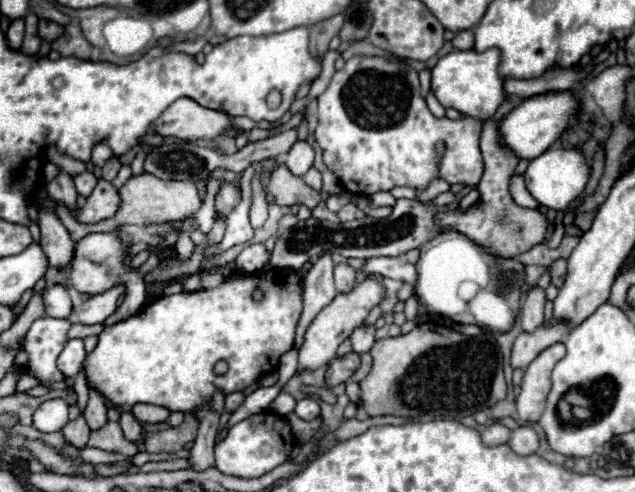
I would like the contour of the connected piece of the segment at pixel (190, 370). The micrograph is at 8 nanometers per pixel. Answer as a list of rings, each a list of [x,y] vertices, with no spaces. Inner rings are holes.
[[[269,270],[269,272],[257,272],[257,274],[237,274],[229,280],[225,280],[221,286],[217,288],[211,288],[211,290],[199,290],[199,292],[181,292],[181,294],[173,294],[173,296],[163,296],[159,300],[155,300],[153,304],[145,306],[141,312],[137,312],[135,316],[123,320],[123,322],[117,322],[113,326],[107,326],[101,334],[99,334],[99,342],[95,346],[93,352],[87,354],[85,362],[83,362],[83,372],[85,372],[85,378],[87,378],[87,386],[89,388],[97,388],[97,392],[101,392],[101,396],[111,402],[113,406],[119,406],[119,408],[131,408],[133,404],[139,404],[139,402],[145,402],[145,404],[157,404],[157,406],[163,406],[163,408],[169,408],[169,410],[179,410],[179,412],[189,412],[189,410],[195,410],[197,406],[201,406],[203,402],[211,400],[213,392],[217,388],[223,388],[225,394],[231,394],[231,392],[237,392],[237,390],[243,390],[247,388],[251,382],[255,382],[257,378],[269,374],[269,372],[275,372],[277,370],[277,364],[279,364],[279,356],[285,354],[291,346],[293,346],[293,338],[295,338],[295,326],[297,326],[297,320],[301,316],[301,278],[297,276],[297,272],[293,270]],[[261,286],[265,290],[265,298],[261,302],[255,302],[253,300],[253,290]],[[219,360],[225,360],[229,364],[229,370],[227,374],[223,376],[217,376],[213,372],[213,366],[219,362]]]

